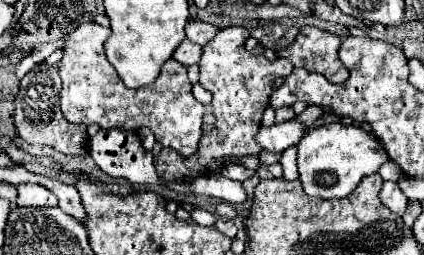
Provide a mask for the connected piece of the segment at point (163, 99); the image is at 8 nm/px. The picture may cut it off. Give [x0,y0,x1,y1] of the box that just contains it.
[59,23,202,157]

